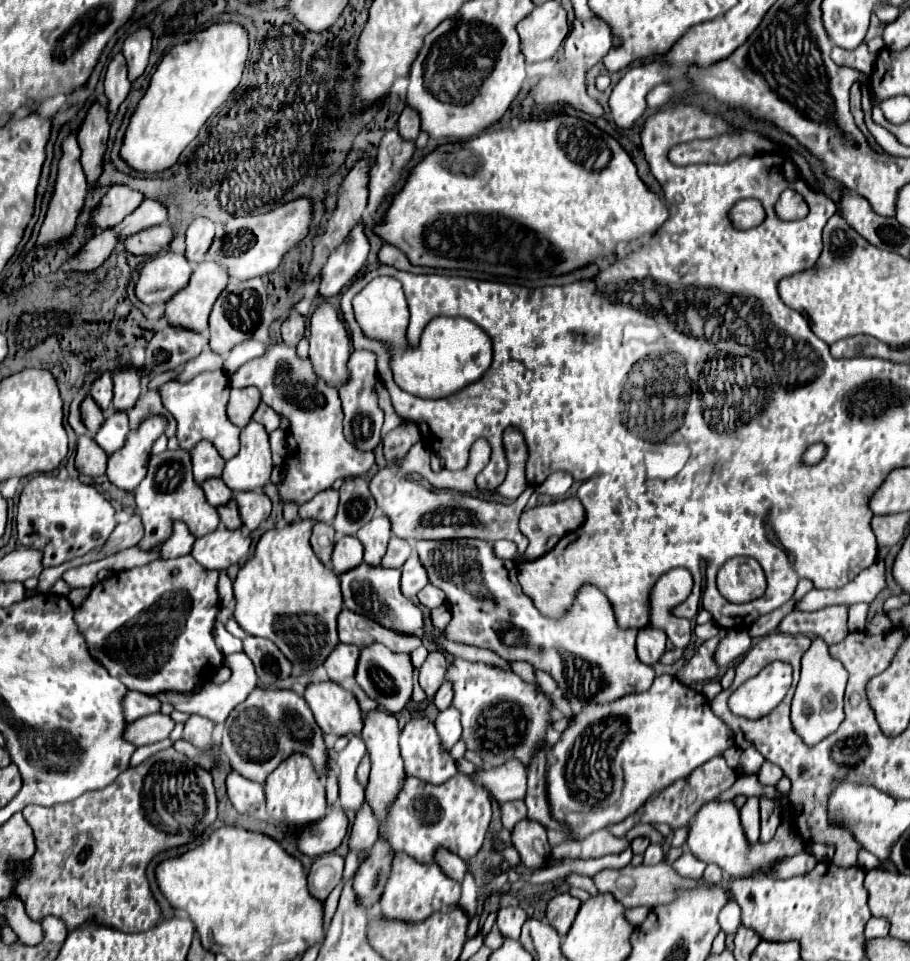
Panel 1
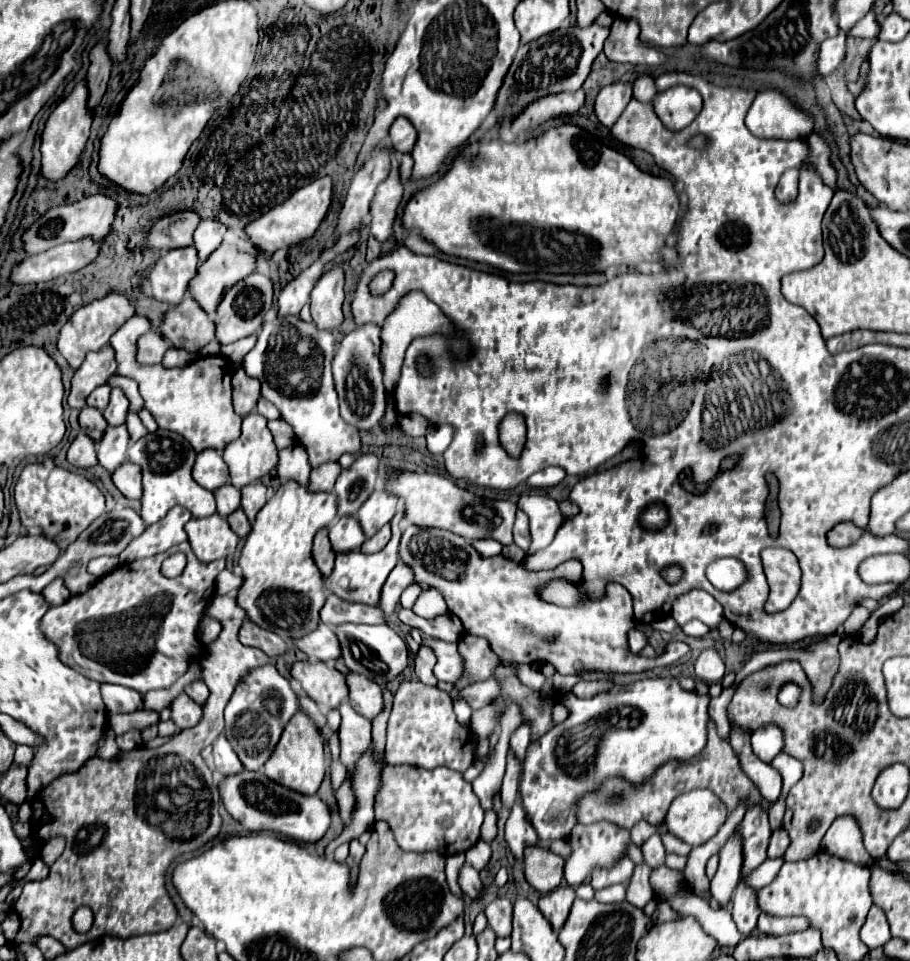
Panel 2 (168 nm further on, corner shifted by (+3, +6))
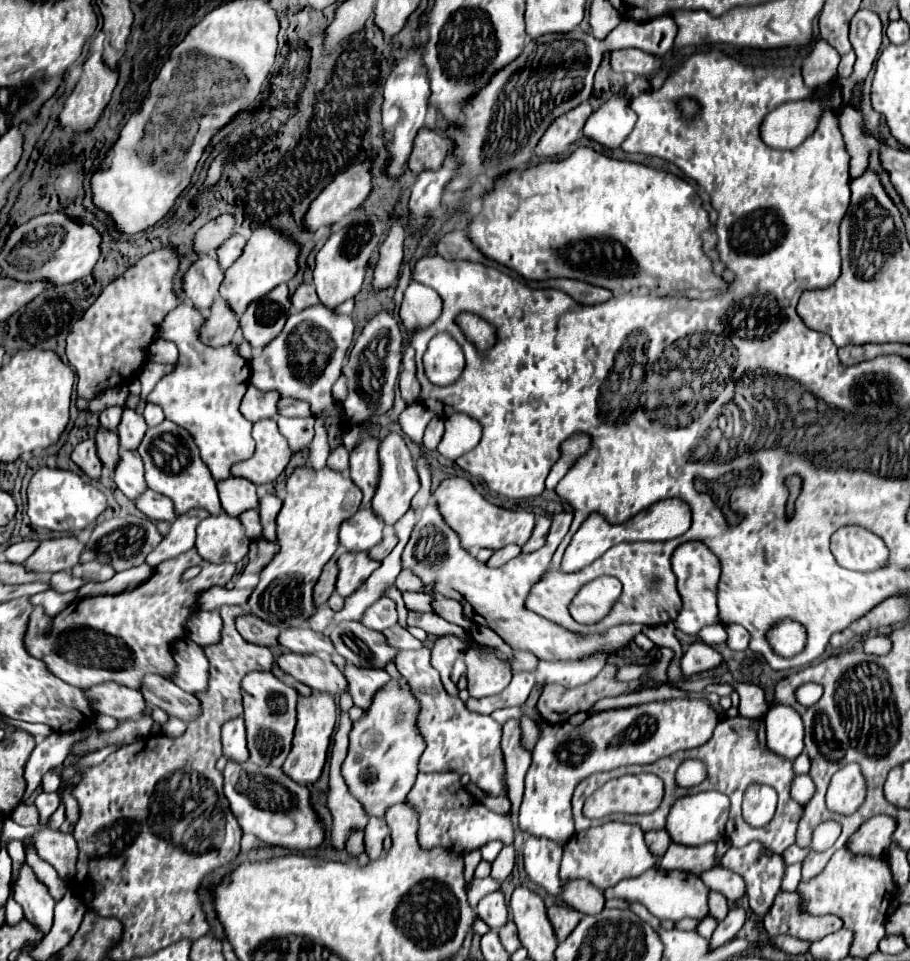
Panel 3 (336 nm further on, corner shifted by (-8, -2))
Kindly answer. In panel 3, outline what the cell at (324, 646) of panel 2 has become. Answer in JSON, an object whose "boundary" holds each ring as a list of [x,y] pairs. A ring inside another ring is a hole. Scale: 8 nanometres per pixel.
{"boundary":[[[286,629],[280,637],[280,645],[300,655],[334,655],[334,643],[330,637],[312,629]]]}

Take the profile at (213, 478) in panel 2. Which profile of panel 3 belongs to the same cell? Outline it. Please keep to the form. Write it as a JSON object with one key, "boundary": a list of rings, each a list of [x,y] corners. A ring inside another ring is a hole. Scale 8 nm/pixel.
{"boundary":[[[228,477],[224,481],[218,481],[216,487],[218,487],[218,495],[220,495],[224,511],[232,517],[238,517],[246,509],[256,509],[258,507],[256,485],[250,483],[248,479]]]}

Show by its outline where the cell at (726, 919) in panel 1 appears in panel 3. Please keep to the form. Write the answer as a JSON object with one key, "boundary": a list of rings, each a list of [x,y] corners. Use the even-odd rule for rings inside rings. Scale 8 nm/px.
{"boundary":[[[706,915],[704,919],[700,919],[700,923],[698,923],[698,927],[696,927],[696,931],[702,935],[702,937],[706,937],[706,939],[710,939],[710,935],[712,935],[712,931],[716,929],[716,925],[718,925],[718,921],[712,917],[712,915]]]}

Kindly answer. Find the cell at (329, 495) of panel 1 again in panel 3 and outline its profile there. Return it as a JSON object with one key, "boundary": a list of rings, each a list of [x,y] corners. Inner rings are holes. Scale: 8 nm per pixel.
{"boundary":[[[340,447],[340,451],[332,451],[328,457],[328,467],[332,471],[348,471],[350,463],[348,463],[348,451],[344,447]]]}

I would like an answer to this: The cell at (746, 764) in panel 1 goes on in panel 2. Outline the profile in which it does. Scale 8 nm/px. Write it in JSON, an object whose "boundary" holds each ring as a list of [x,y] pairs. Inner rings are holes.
{"boundary":[[[773,725],[755,729],[751,737],[753,753],[765,763],[771,763],[783,751],[783,743],[785,743],[785,733],[781,733],[781,727]]]}

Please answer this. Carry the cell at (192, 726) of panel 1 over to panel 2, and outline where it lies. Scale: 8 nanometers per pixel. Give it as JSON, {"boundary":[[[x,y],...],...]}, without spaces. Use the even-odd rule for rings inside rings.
{"boundary":[[[185,693],[177,695],[177,699],[173,699],[173,703],[171,703],[171,719],[179,729],[187,729],[187,727],[197,725],[201,715],[203,715],[201,705],[197,705]]]}

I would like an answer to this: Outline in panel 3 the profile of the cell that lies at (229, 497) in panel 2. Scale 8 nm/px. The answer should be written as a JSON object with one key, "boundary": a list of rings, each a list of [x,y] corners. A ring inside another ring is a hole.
{"boundary":[[[248,509],[248,511],[244,511],[242,515],[238,515],[238,519],[240,519],[240,523],[242,523],[242,527],[244,527],[244,531],[246,531],[246,535],[250,537],[250,539],[256,539],[256,537],[260,537],[260,519],[258,519],[258,509]]]}

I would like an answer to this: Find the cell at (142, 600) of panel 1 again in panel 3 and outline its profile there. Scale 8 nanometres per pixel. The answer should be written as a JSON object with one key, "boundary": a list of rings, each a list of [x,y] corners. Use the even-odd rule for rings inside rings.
{"boundary":[[[192,549],[160,563],[154,569],[154,575],[134,589],[116,595],[76,599],[54,619],[54,631],[50,637],[46,637],[50,617],[42,607],[34,607],[28,625],[28,649],[38,659],[44,659],[56,677],[76,687],[90,689],[114,681],[140,691],[142,679],[148,673],[172,679],[178,667],[172,657],[172,647],[178,639],[186,637],[186,623],[192,613],[198,611],[198,597],[214,585],[226,585],[234,575],[236,565],[208,563],[196,549]],[[192,565],[200,565],[202,573],[192,581],[180,581],[178,577],[182,571]]]}

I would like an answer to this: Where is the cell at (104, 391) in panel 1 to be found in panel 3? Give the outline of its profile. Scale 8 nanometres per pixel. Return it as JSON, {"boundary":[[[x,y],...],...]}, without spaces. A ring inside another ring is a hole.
{"boundary":[[[108,407],[108,409],[104,409],[100,413],[100,425],[104,429],[114,431],[118,427],[118,423],[120,423],[120,415],[122,415],[122,407]]]}

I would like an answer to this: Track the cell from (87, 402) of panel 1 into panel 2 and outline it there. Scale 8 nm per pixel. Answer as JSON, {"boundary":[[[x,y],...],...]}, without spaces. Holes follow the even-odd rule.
{"boundary":[[[85,407],[85,409],[81,409],[79,423],[81,423],[83,431],[85,431],[95,443],[101,441],[103,433],[105,433],[105,429],[107,429],[107,421],[105,421],[103,413],[101,413],[101,411],[95,411],[93,407]]]}

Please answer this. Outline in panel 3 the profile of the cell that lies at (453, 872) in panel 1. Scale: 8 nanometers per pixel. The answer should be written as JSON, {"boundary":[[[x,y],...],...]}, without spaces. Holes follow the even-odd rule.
{"boundary":[[[494,891],[482,897],[476,911],[478,911],[478,917],[484,923],[488,923],[492,929],[500,929],[508,919],[508,907],[502,891]]]}

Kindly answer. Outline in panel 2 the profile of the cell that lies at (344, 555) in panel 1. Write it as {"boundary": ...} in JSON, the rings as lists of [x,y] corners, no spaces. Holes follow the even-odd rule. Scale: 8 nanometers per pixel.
{"boundary":[[[341,517],[329,527],[329,539],[333,545],[333,551],[353,551],[359,549],[365,541],[365,533],[361,529],[359,519],[355,517]]]}

